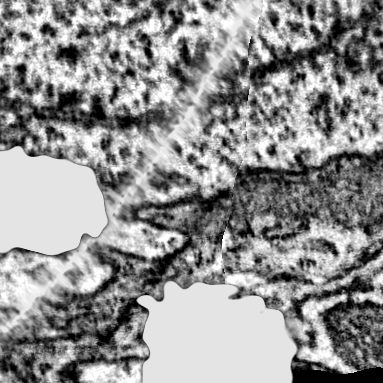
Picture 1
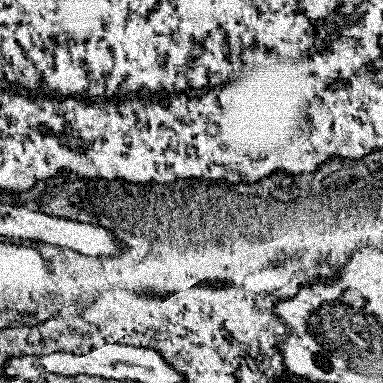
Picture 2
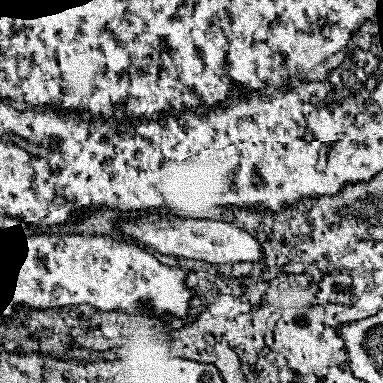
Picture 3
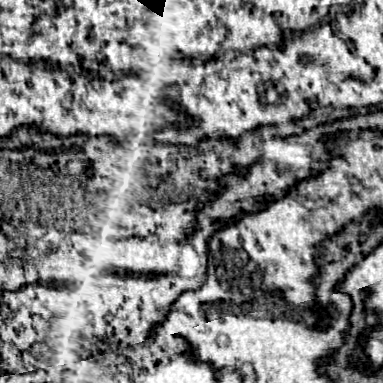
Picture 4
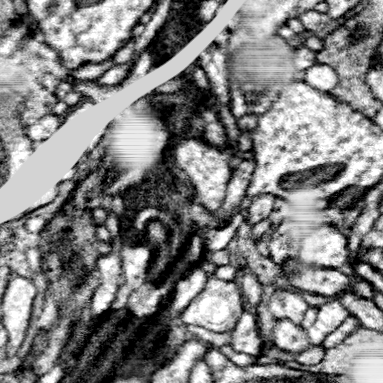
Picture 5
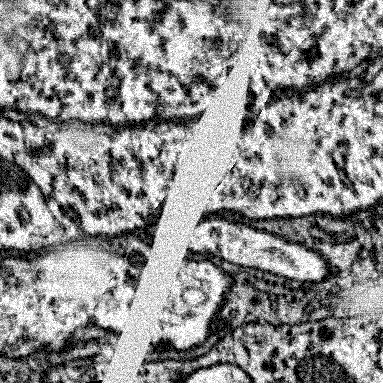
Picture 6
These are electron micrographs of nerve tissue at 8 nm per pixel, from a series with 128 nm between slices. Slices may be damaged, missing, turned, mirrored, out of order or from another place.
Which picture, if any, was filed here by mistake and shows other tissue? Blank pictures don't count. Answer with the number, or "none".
5

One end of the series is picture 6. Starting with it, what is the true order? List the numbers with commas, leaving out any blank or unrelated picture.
6, 3, 1, 2, 4

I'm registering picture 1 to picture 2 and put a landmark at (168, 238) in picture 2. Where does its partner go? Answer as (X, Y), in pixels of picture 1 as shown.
(192, 235)

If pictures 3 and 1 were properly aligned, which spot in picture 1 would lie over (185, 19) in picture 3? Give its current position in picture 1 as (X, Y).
(191, 31)

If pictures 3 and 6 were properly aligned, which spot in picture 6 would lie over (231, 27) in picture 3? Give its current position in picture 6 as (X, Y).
(234, 33)

